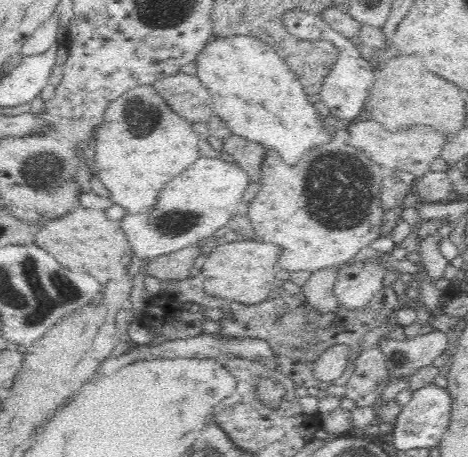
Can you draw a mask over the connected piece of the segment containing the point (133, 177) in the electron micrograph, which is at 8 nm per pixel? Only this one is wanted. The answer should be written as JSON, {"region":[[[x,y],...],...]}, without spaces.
{"region":[[[152,85],[131,88],[108,105],[101,125],[95,129],[97,177],[105,187],[109,187],[111,199],[131,213],[141,213],[155,205],[159,189],[199,159],[200,138],[193,130],[193,123],[175,113],[164,98]]]}

